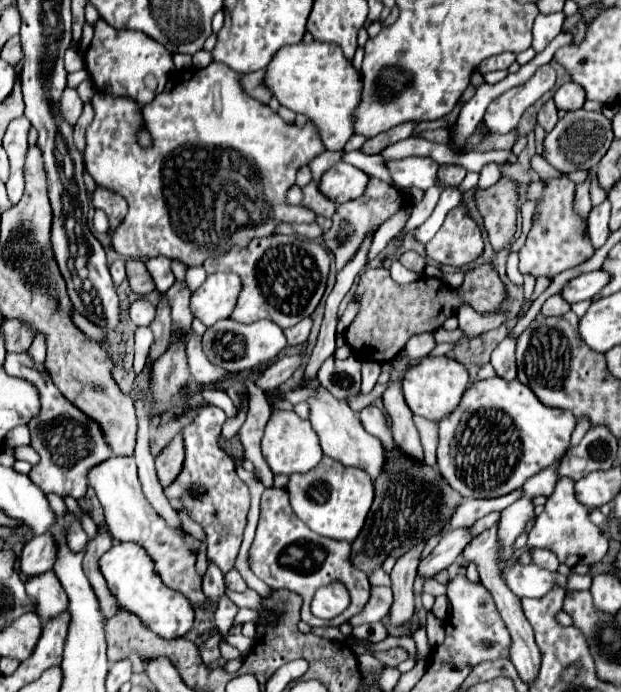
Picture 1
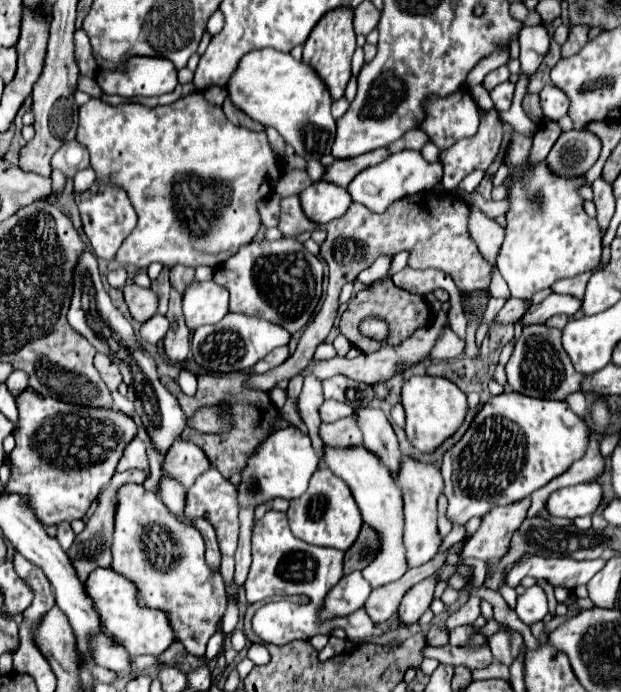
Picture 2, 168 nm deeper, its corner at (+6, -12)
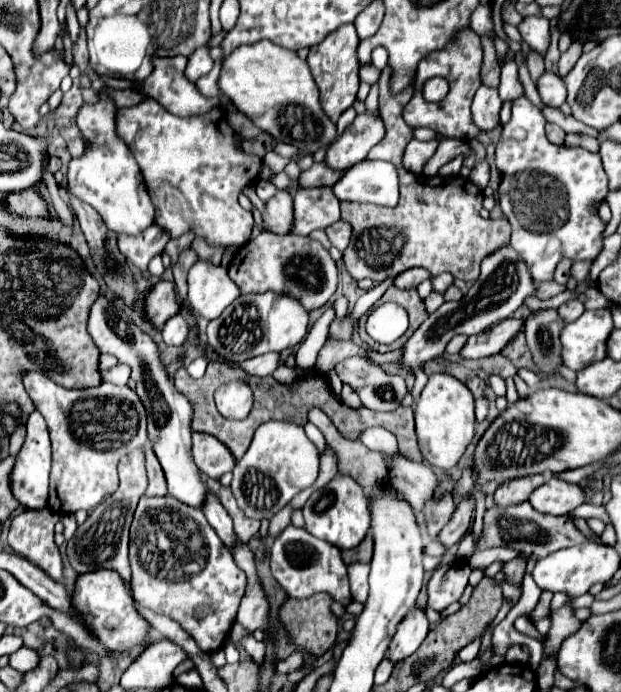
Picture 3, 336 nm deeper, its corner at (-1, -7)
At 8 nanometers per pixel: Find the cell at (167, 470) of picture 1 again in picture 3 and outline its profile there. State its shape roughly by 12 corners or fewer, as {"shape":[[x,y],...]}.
{"shape":[[192,433],[198,469],[220,479],[236,465],[232,453],[206,433]]}

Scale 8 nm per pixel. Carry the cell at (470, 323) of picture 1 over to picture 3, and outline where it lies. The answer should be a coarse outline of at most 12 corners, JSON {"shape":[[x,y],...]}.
{"shape":[[554,281],[540,283],[536,287],[538,299],[552,299],[566,287]]}

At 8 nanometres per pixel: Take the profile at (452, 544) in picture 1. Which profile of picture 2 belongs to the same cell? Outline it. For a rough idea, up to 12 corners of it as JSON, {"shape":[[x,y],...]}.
{"shape":[[425,578],[401,600],[397,620],[419,622],[429,610],[437,578]]}

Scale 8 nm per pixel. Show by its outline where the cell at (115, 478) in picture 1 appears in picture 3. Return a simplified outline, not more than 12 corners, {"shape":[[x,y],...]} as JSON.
{"shape":[[142,497],[138,605],[222,649],[246,573],[200,509]]}

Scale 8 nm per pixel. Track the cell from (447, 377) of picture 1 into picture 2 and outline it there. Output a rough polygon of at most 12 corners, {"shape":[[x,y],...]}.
{"shape":[[411,376],[407,440],[433,454],[461,428],[467,396],[451,380]]}

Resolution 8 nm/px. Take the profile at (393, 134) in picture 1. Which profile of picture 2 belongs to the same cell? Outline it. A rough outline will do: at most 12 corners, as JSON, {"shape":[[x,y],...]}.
{"shape":[[383,150],[335,160],[321,180],[345,188],[361,170],[389,156]]}

